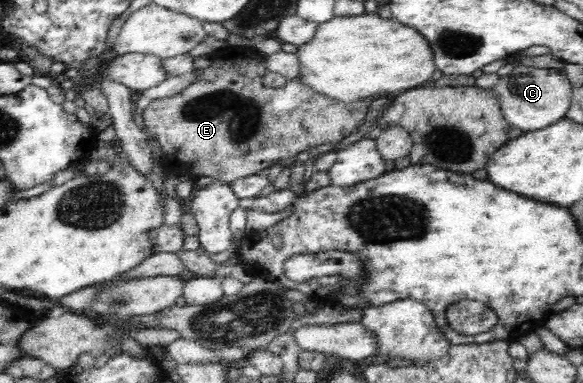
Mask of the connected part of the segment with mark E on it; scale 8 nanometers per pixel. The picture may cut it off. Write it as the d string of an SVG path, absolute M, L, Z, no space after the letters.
M239 51L225 57L225 59L213 59L211 65L207 69L199 71L199 77L193 83L190 83L183 91L177 92L169 97L154 98L153 101L141 112L146 129L154 135L159 145L164 149L164 155L162 156L159 165L170 176L178 174L186 174L189 171L194 173L191 180L195 181L199 177L206 175L214 177L215 180L219 180L223 183L231 184L240 177L249 177L259 173L264 173L273 164L277 163L280 159L296 156L301 151L311 150L317 145L322 143L333 143L342 140L347 137L356 128L359 128L363 124L363 119L367 117L367 111L369 111L369 105L375 101L381 95L371 95L369 97L363 97L357 101L339 101L337 98L329 97L328 94L319 93L316 90L309 89L308 85L298 76L287 80L283 87L273 89L269 88L263 83L263 75L266 73L266 68L261 65L261 57L259 52L249 51L249 59L245 55L241 55Z

